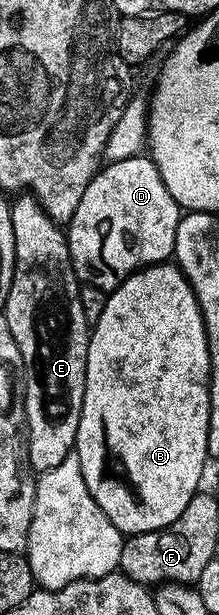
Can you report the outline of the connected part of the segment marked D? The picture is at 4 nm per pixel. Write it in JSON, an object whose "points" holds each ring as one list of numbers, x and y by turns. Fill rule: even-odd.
{"points":[[146,154,100,166,77,204,77,213,73,213,71,222,65,227,75,276,80,284,88,287,108,293,116,291,121,281,129,278,134,271,168,262,174,256,180,218,181,209,177,201,173,201,169,189,165,189,165,181,161,181,157,165]]}

